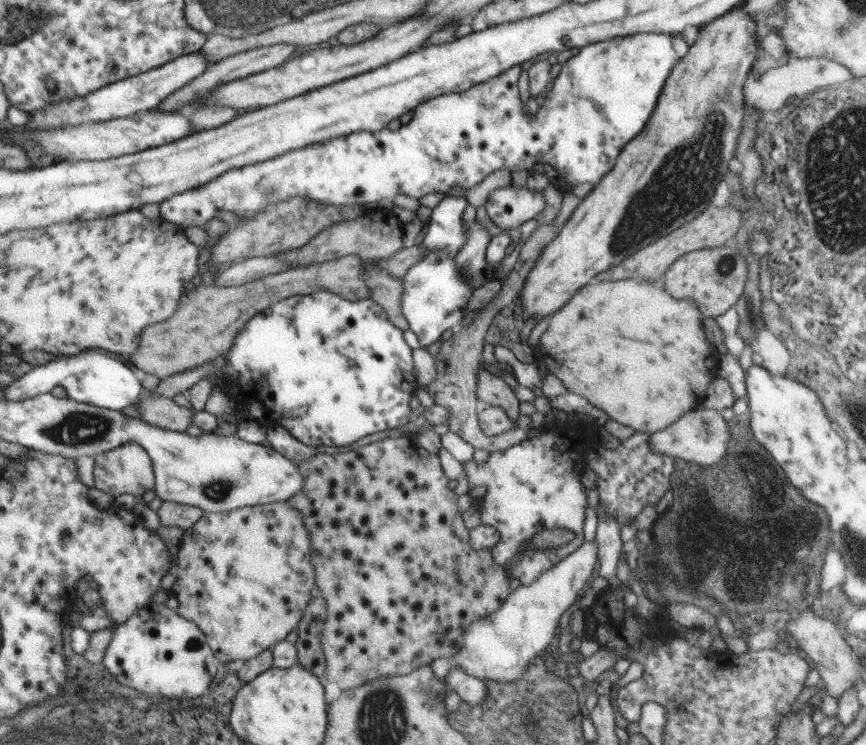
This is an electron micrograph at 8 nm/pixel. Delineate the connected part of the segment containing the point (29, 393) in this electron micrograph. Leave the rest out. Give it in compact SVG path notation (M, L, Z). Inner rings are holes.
M85 350L77 355L60 356L55 361L35 367L31 372L14 380L3 390L3 400L6 402L23 401L34 398L42 393L49 393L54 386L62 386L67 396L76 402L86 403L103 409L115 411L124 410L138 402L144 388L141 383L141 375L132 370L132 365L124 364L122 360L114 358L108 352L101 350Z

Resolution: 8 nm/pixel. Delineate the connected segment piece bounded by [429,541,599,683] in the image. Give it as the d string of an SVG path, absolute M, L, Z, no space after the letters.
M584 541L580 548L577 548L572 554L564 557L554 566L549 567L546 572L543 572L530 586L521 585L512 590L503 602L503 605L490 616L474 621L464 631L461 638L461 649L456 655L442 658L432 662L429 666L434 676L438 680L444 681L448 671L452 667L462 667L469 675L479 678L481 681L496 681L509 683L523 676L528 663L538 655L548 652L548 645L552 642L556 627L559 625L559 620L562 614L568 610L568 607L577 603L578 592L584 588L584 584L589 582L594 566L598 562L597 544L594 541Z

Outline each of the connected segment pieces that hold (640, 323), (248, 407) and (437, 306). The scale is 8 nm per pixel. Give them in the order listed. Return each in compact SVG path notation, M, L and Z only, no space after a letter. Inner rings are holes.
M640 278L636 282L634 280L624 280L624 282L602 282L602 284L594 284L594 286L584 286L580 292L574 294L574 298L560 312L556 312L550 318L546 334L541 336L539 358L545 360L548 372L556 375L569 392L580 394L580 396L583 396L588 402L592 403L593 406L604 410L612 420L631 426L636 432L652 434L670 426L670 424L676 422L677 418L680 418L684 413L687 413L691 408L700 403L710 381L715 376L718 376L718 350L711 346L703 332L703 318L703 314L694 302L688 299L674 300L674 298L670 298L670 294L664 292L661 282L660 284L649 283L645 278ZM684 354L700 356L700 360L704 362L702 366L706 366L706 372L704 372L704 380L702 382L668 382L668 362L674 362L674 358L682 358Z
M318 291L307 295L294 295L274 303L246 322L244 328L241 328L239 334L236 334L227 358L223 360L223 376L225 380L228 380L228 384L224 382L221 388L224 388L224 393L228 388L228 394L232 394L232 399L237 404L235 414L224 415L224 417L232 423L243 416L244 418L258 421L266 429L275 425L283 426L296 440L313 447L318 445L336 446L336 448L338 446L348 446L354 444L360 438L364 438L364 436L370 436L370 434L376 434L376 432L384 432L384 430L402 428L402 426L406 426L410 422L410 414L412 414L412 409L409 405L410 398L420 387L413 371L413 350L408 347L402 335L403 331L391 323L387 312L371 298L350 302L330 291Z
M445 196L432 209L429 229L421 244L425 257L406 273L403 284L403 313L409 328L416 334L422 347L434 344L448 328L461 324L464 308L474 291L455 263L455 256L462 250L470 229L462 226L462 212L466 208L465 197Z

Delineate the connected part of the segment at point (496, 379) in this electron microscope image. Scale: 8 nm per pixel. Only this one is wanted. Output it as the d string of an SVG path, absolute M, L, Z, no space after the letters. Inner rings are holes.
M479 370L477 376L477 398L486 404L500 407L509 416L512 424L519 414L519 401L516 393L499 376L490 374L487 370Z

